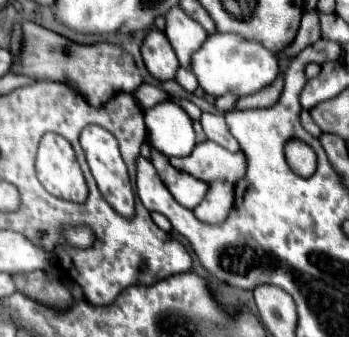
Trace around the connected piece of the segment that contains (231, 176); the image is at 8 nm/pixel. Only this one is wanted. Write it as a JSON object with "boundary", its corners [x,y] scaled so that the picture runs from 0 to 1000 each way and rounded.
{"boundary":[[[602,415],[579,421],[573,439],[556,439],[539,463],[527,463],[516,475],[487,475],[487,487],[504,504],[550,516],[556,528],[567,528],[579,540],[648,534],[659,546],[676,546],[705,516],[699,451],[665,457],[665,451],[642,445],[636,433],[619,433]]]}

